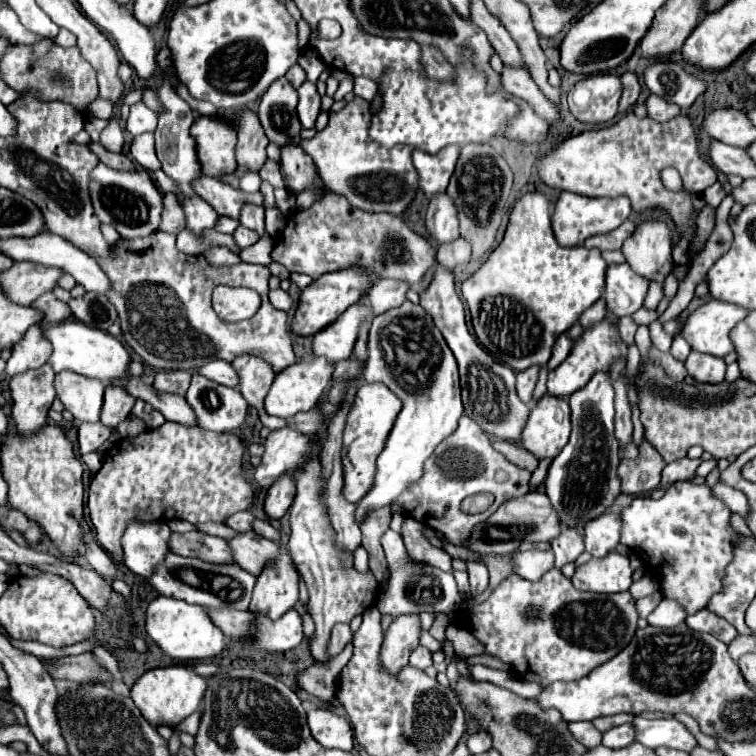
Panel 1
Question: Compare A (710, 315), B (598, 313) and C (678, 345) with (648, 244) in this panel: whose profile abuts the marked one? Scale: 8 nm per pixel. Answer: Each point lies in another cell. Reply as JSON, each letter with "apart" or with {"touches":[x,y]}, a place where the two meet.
{"A":"apart","B":"apart","C":"apart"}

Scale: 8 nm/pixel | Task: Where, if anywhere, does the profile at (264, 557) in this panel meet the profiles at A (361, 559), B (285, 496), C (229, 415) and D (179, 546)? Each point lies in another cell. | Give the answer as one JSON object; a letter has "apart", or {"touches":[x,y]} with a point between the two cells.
{"A":"apart","B":"apart","C":"apart","D":{"touches":[232,550]}}

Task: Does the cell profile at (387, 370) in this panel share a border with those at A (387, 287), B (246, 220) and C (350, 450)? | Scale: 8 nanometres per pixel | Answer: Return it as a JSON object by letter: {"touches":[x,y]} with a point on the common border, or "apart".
{"A":{"touches":[389,308]},"B":"apart","C":{"touches":[388,435]}}

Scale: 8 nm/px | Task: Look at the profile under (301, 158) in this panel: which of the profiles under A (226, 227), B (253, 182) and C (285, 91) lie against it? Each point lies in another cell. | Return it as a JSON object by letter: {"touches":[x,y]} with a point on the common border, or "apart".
{"A":"apart","B":"apart","C":{"touches":[288,141]}}

